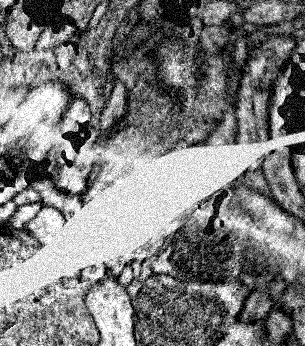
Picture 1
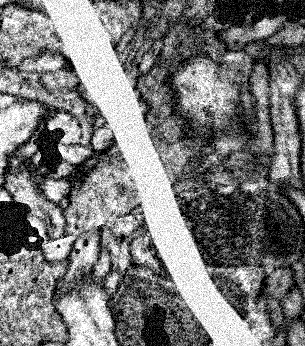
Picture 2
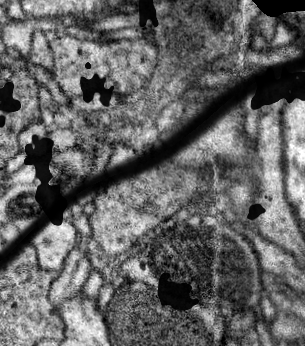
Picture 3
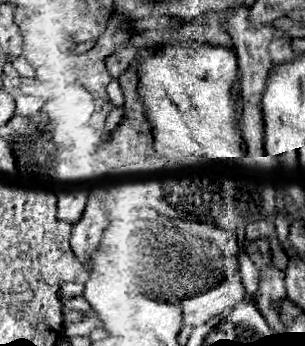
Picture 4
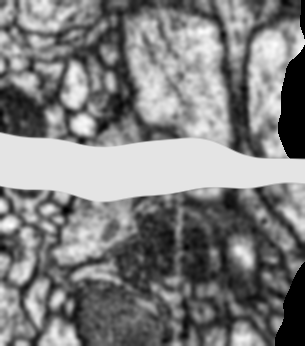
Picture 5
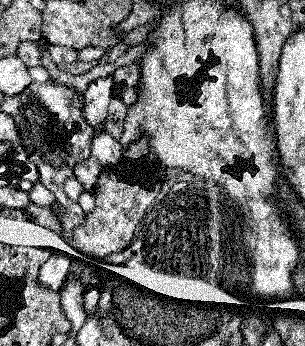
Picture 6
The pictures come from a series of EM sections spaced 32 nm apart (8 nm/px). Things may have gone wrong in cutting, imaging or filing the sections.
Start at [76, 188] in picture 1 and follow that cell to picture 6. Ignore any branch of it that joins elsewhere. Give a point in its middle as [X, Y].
[72, 189]

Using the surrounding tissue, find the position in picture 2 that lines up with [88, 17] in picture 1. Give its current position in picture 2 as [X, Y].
[119, 35]

